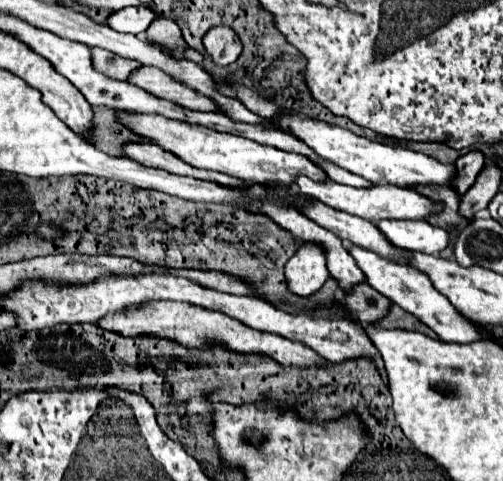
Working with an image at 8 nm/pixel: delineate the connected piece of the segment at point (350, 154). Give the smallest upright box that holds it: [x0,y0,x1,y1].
[282,112,456,188]

